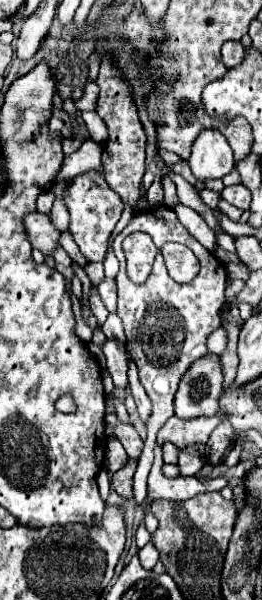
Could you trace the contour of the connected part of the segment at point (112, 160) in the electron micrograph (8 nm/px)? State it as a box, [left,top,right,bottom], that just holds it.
[95,56,145,208]

